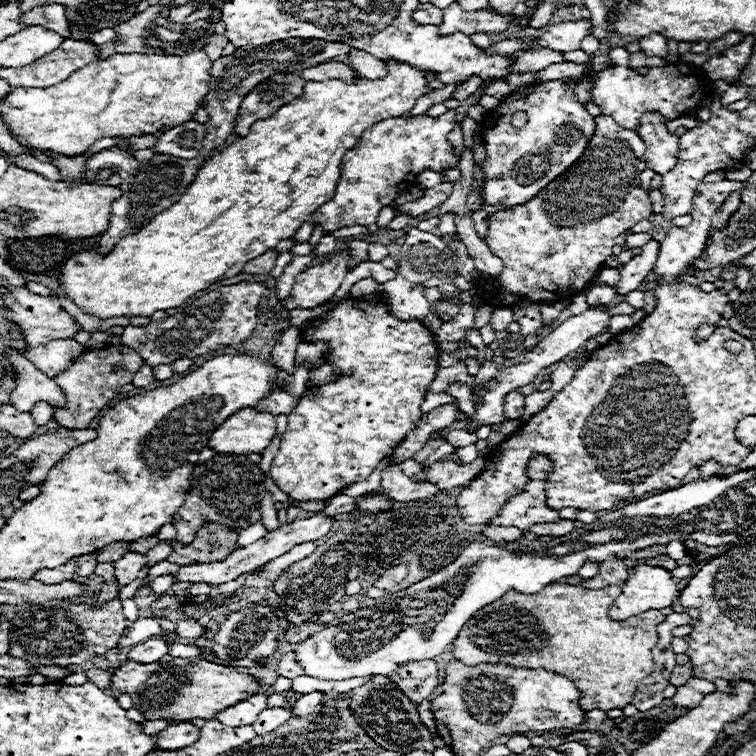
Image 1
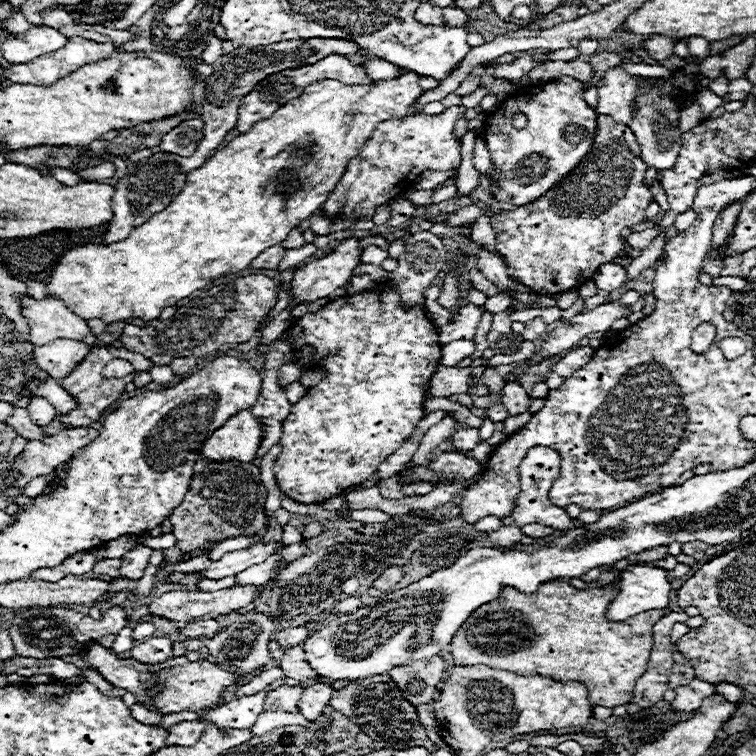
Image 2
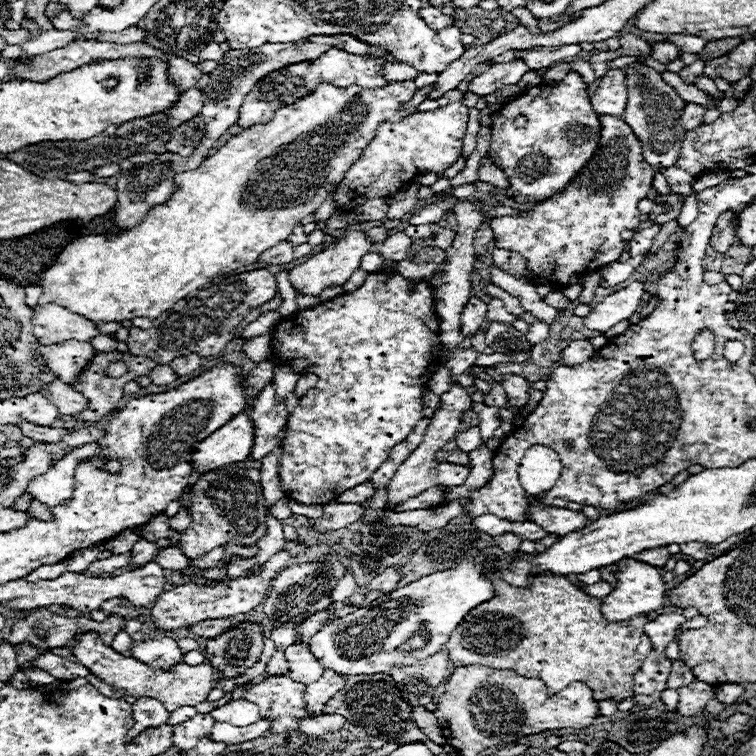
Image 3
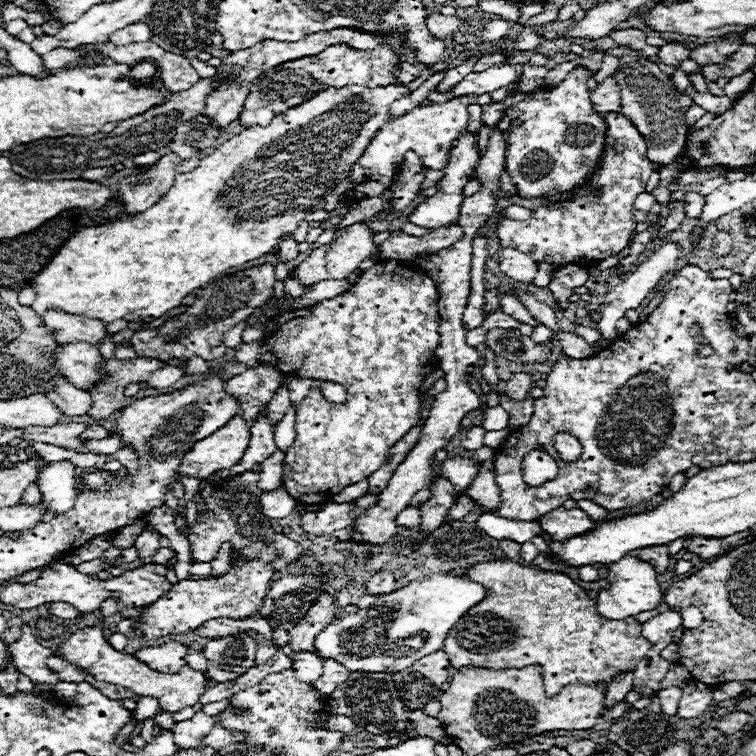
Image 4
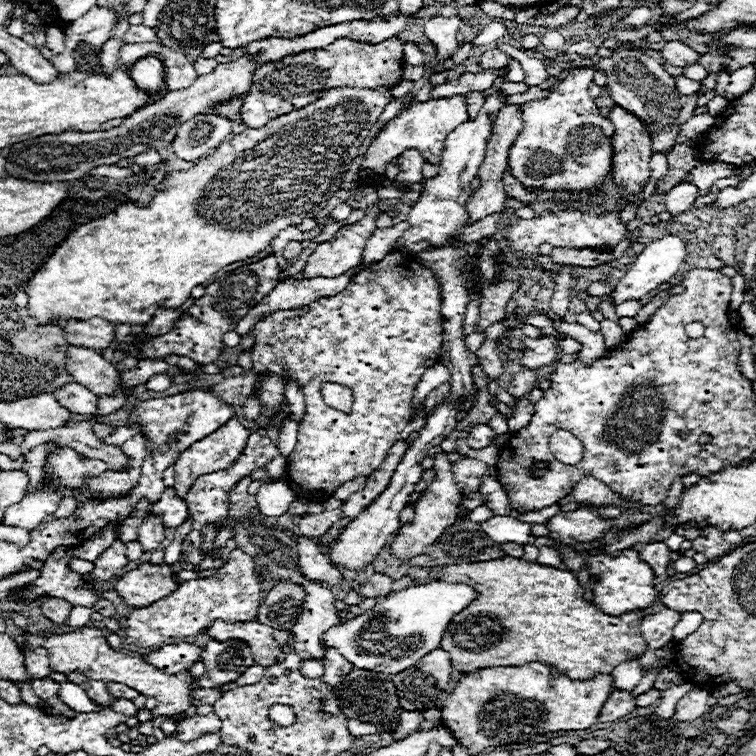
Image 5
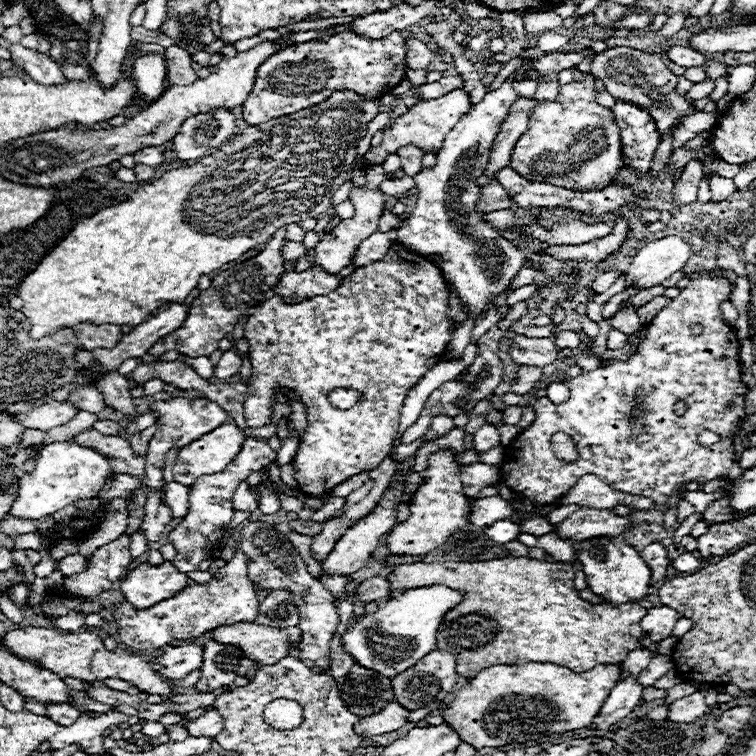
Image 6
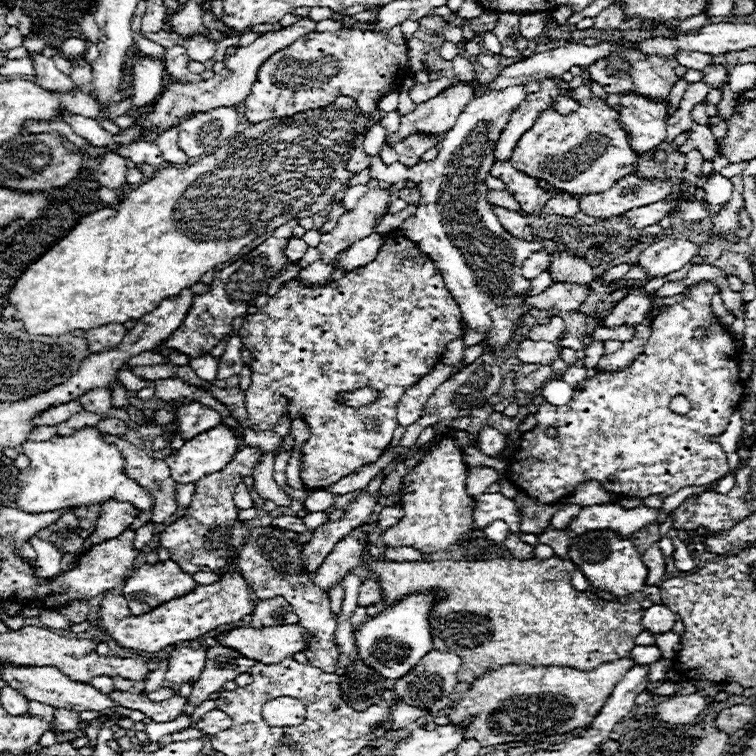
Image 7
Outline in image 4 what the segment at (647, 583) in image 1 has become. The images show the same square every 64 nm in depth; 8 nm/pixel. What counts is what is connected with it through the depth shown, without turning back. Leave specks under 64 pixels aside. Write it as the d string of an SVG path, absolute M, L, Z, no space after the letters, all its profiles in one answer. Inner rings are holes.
M626 554L622 560L608 564L606 568L608 568L606 580L610 586L602 588L596 598L598 612L602 616L606 616L610 620L622 620L626 616L636 616L638 612L652 610L662 602L662 590L656 582L656 570L648 562L642 562L636 556Z

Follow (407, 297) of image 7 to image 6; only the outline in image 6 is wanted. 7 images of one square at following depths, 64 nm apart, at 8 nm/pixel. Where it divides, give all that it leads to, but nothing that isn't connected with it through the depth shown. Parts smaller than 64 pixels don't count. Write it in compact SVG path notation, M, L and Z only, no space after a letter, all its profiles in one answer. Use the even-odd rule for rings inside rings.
M394 242L388 254L346 276L330 294L306 298L298 304L284 304L280 296L274 296L248 316L244 340L250 344L252 378L244 402L244 418L254 428L270 424L276 392L282 392L286 400L296 396L306 406L308 428L294 456L294 478L300 484L300 492L326 494L346 478L376 468L388 456L392 442L398 438L400 408L408 388L442 360L440 354L452 338L454 320L448 316L448 296L442 272L424 256ZM336 388L360 390L364 398L354 408L340 410L328 402L328 394Z

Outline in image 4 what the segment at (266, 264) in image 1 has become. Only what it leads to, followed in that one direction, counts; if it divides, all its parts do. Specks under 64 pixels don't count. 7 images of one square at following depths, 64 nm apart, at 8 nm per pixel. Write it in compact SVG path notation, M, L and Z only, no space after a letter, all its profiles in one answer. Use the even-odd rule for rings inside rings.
M284 240L284 242L280 244L280 250L278 250L276 256L278 256L282 262L288 262L288 260L294 260L298 254L300 254L298 242L296 242L296 240Z

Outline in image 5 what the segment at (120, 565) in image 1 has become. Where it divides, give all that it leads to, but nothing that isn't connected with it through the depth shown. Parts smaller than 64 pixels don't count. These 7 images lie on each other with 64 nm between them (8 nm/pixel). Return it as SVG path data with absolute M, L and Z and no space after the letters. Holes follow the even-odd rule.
M148 514L144 518L144 522L138 526L138 540L140 540L144 552L160 548L162 540L164 540L164 524L162 524L162 518Z

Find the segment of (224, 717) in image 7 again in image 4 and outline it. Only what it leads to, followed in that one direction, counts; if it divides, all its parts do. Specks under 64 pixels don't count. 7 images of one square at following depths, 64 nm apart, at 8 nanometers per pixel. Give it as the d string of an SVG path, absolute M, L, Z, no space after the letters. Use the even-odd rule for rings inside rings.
M196 712L190 720L182 720L174 726L174 742L182 748L194 748L200 740L216 726L216 716L206 716L204 712Z

